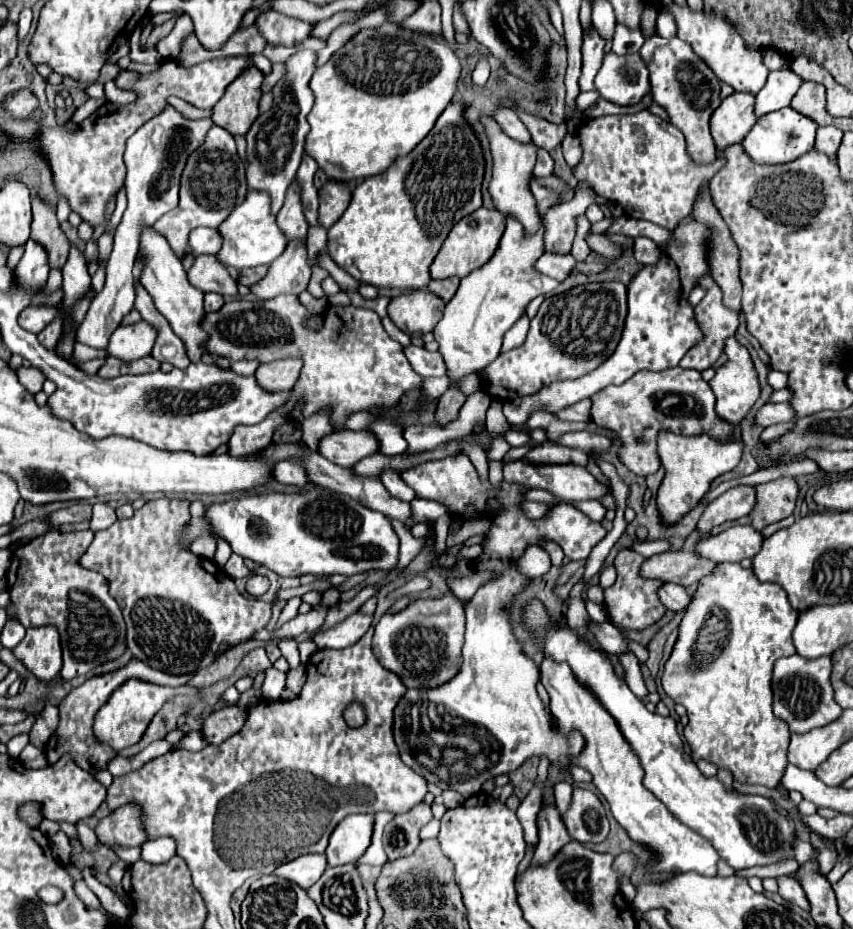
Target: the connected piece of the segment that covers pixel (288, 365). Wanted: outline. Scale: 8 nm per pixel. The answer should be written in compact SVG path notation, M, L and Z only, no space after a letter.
M280 359L274 363L262 363L256 369L258 383L268 391L286 391L292 389L298 381L302 369L302 359Z

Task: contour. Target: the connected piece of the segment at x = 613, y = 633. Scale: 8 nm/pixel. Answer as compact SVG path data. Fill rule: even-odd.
M608 621L592 623L590 631L596 635L598 643L604 647L604 651L608 651L612 655L622 655L622 653L630 651L626 637L616 627L612 627Z

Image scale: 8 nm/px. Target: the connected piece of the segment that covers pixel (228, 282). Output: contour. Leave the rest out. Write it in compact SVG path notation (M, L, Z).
M198 255L188 271L188 279L202 293L220 293L224 297L238 295L238 283L230 277L226 267L218 263L216 255Z

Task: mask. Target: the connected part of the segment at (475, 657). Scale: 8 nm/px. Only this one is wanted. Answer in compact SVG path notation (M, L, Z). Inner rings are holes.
M452 455L450 459L434 459L430 463L420 463L410 471L404 471L402 481L414 489L418 499L430 499L444 503L450 513L462 517L466 507L472 505L476 513L490 517L492 525L486 531L482 545L482 555L472 559L474 571L494 571L498 577L492 583L484 583L476 595L466 605L466 643L464 643L464 663L460 673L446 685L428 689L428 691L408 691L394 709L393 735L396 745L409 745L403 734L406 707L414 705L418 700L438 703L448 707L452 715L484 727L500 747L498 763L490 769L490 777L498 777L502 773L510 773L518 769L530 757L546 757L550 765L558 763L560 769L570 775L572 759L580 755L584 747L584 739L580 731L560 733L552 727L552 717L546 711L542 699L536 693L536 683L540 679L540 671L536 663L522 651L520 641L512 633L510 623L510 607L518 593L528 587L530 577L522 575L516 569L518 559L524 555L526 547L540 545L540 541L552 541L562 547L564 555L571 561L582 561L590 555L592 547L606 535L606 529L600 523L590 521L578 509L568 505L554 507L542 519L528 519L522 511L524 495L530 487L522 487L516 483L502 481L494 487L490 481L482 481L466 455Z

